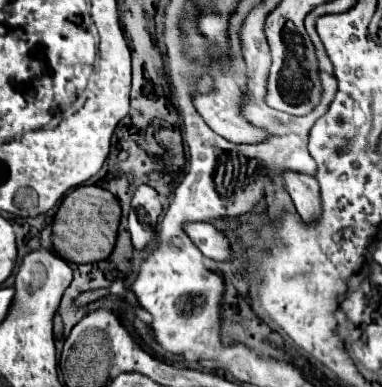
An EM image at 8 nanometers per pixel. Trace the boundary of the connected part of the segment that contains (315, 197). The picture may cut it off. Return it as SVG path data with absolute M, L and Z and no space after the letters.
M286 171L282 179L298 213L302 213L306 221L316 219L320 215L320 187L316 177L296 171Z

